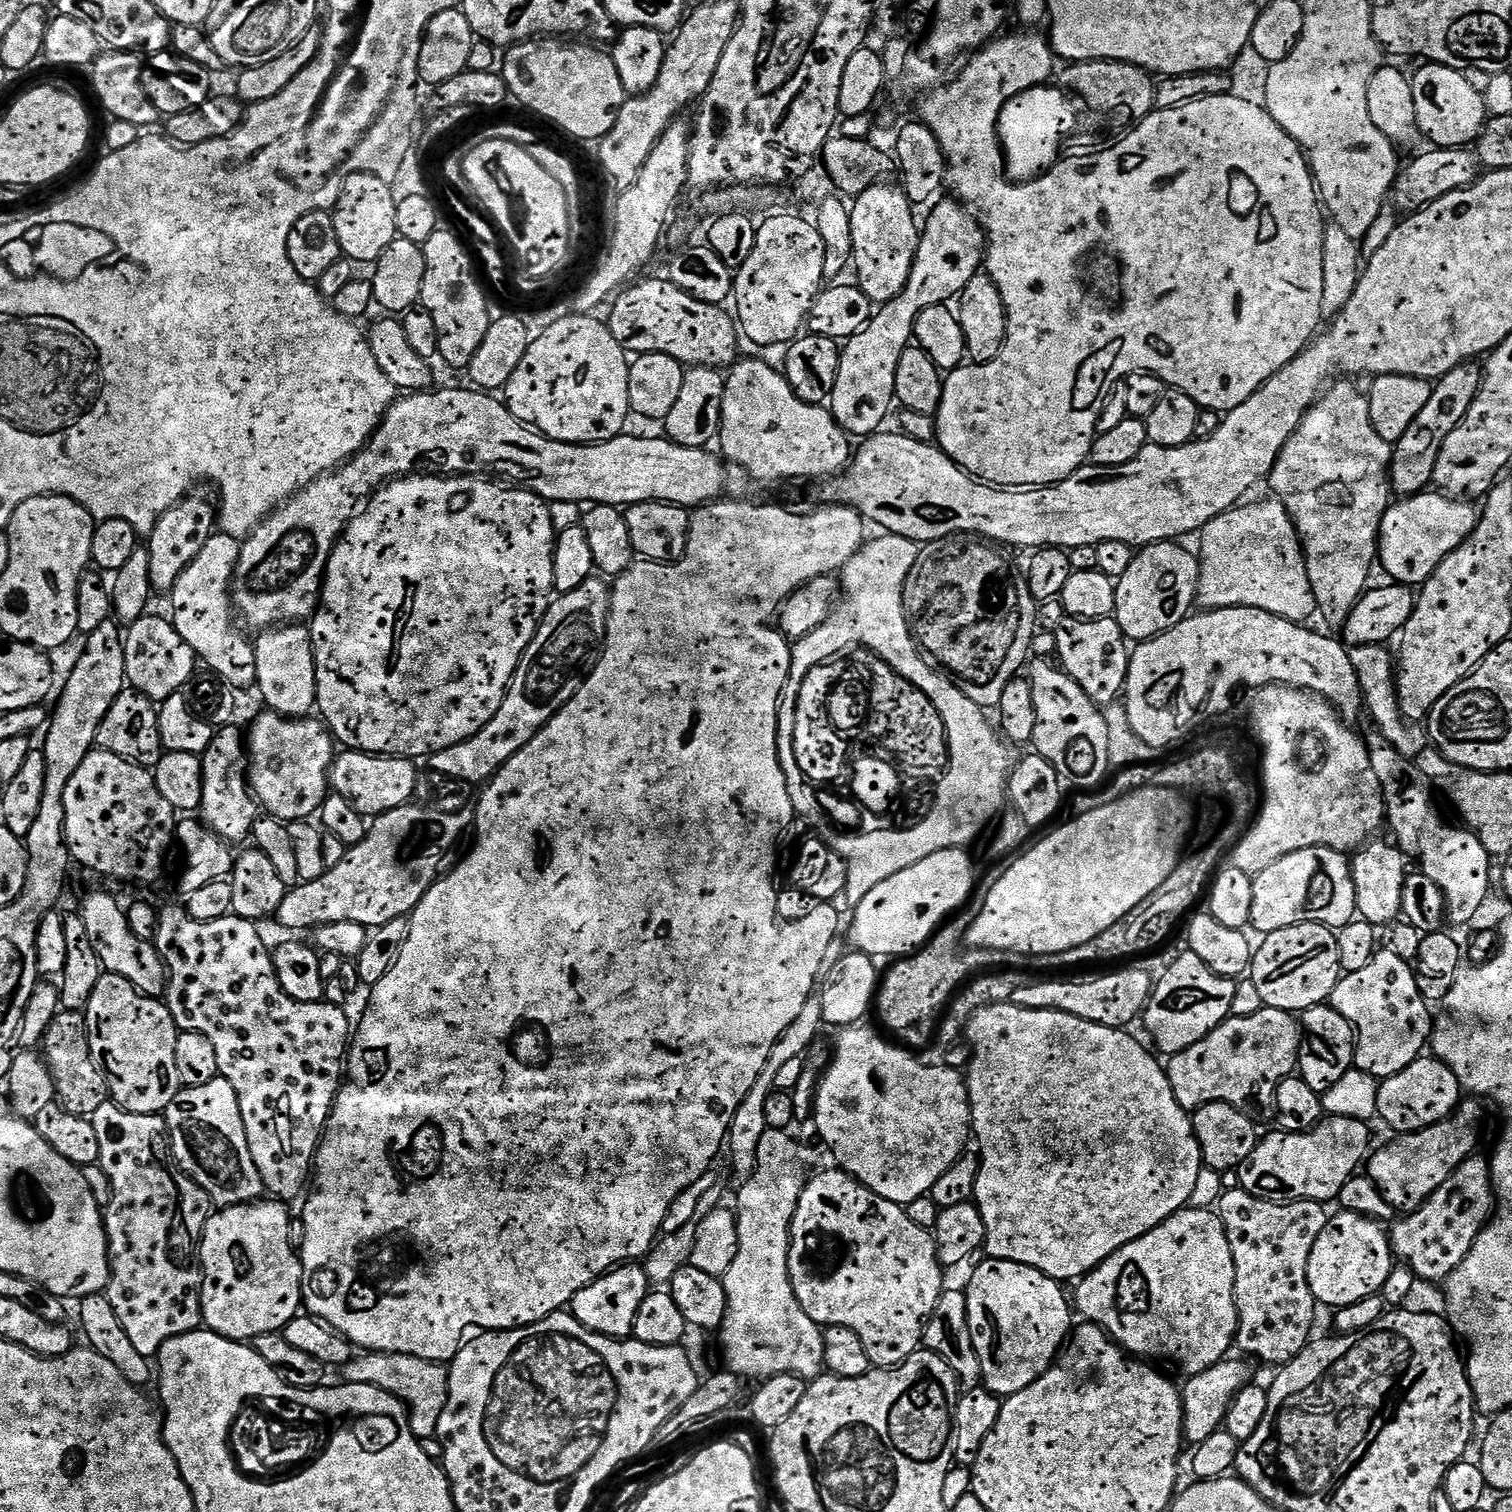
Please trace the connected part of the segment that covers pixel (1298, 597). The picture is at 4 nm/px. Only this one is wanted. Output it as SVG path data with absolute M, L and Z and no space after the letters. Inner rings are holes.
M1277 498L1260 500L1257 504L1241 503L1228 512L1218 514L1198 533L1200 548L1200 581L1196 591L1196 604L1201 609L1214 608L1257 608L1266 610L1278 618L1308 622L1317 615L1314 590L1310 586L1308 561L1304 558L1304 546L1296 533L1296 523L1286 506Z

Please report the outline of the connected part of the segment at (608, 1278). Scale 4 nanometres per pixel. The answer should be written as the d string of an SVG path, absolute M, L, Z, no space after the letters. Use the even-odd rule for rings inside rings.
M629 1262L605 1272L593 1284L578 1290L572 1299L570 1311L575 1320L582 1322L582 1326L603 1336L623 1340L632 1336L634 1318L638 1318L638 1306L642 1306L649 1291L648 1275L644 1273L643 1267L639 1263Z

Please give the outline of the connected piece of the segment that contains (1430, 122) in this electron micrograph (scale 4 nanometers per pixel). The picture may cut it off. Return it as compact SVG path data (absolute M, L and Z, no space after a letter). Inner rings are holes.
M1431 62L1419 66L1421 68L1410 76L1419 135L1425 136L1429 145L1438 148L1468 148L1475 145L1481 130L1490 119L1483 91L1479 87L1475 88L1459 68Z

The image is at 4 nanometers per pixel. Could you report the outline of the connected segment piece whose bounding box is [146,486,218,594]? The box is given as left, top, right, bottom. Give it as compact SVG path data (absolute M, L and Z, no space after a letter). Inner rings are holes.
M208 486L193 488L189 495L176 503L170 510L166 510L166 514L162 514L162 518L154 526L152 533L146 537L146 547L150 554L150 582L157 593L171 593L172 587L178 582L178 578L182 578L182 570L186 570L186 566L190 566L190 562L194 562L194 558L198 558L202 546L206 546L206 542L214 535L217 528L218 496Z

